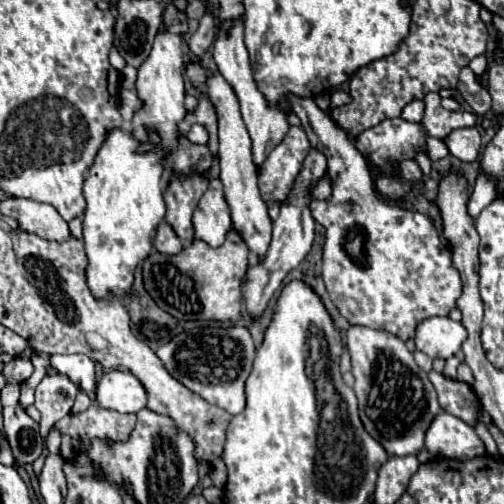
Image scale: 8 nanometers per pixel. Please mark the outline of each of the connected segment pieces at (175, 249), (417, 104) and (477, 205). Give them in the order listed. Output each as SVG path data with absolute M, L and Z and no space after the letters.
M161 222L157 226L157 236L155 236L153 246L155 246L157 252L167 254L167 256L179 254L183 250L183 242L177 238L177 234L173 232L173 228L167 222Z
M415 100L409 103L403 109L403 112L401 113L401 118L409 122L421 121L425 109L425 104L423 103L423 100Z
M479 174L479 176L477 176L475 190L473 190L471 200L469 200L469 206L467 206L467 208L469 208L469 216L471 216L471 218L477 218L477 214L481 214L481 210L483 210L485 206L489 206L495 198L497 198L495 184L493 184L487 176Z

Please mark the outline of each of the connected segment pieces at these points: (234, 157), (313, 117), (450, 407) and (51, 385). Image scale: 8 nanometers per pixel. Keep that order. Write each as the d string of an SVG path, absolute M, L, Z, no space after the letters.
M215 72L207 80L207 88L209 88L209 100L215 106L217 118L219 118L219 160L221 160L219 180L223 182L225 200L231 208L233 228L241 234L249 252L261 260L265 256L265 250L269 250L269 242L271 242L271 218L267 214L267 204L263 202L263 198L259 194L257 168L253 166L253 160L251 160L251 138L241 120L239 102L235 98L231 86L223 80L223 76L219 72Z
M289 96L287 102L291 110L299 116L311 146L321 150L329 162L329 178L331 178L333 192L327 200L313 200L311 214L315 222L319 222L325 228L323 280L341 316L347 318L349 324L359 324L373 330L385 330L401 338L403 342L413 338L417 326L425 318L449 316L449 312L457 308L457 300L461 296L463 286L461 286L459 272L451 262L451 250L443 244L433 220L413 210L387 206L375 196L367 160L353 146L353 140L341 128L337 128L335 122L323 110L317 108L313 98Z
M429 372L429 380L433 382L437 394L439 394L439 404L445 412L461 418L467 424L477 422L479 416L479 400L469 384L449 380L439 372Z
M45 376L35 390L35 406L41 412L41 436L45 440L49 428L67 416L73 408L79 388L67 376Z

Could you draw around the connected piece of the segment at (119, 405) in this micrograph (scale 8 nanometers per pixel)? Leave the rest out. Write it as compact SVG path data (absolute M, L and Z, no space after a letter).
M125 370L105 372L95 390L95 402L101 408L117 410L121 414L139 412L147 404L147 394L141 382Z

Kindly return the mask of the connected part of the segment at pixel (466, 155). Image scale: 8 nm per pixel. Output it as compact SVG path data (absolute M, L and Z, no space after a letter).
M461 128L461 130L453 130L453 134L445 138L445 144L455 158L463 162L473 162L479 156L481 136L477 128Z

